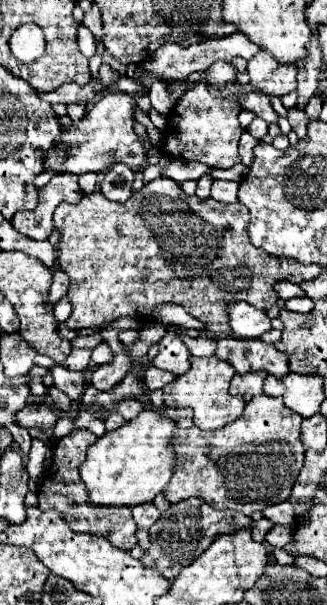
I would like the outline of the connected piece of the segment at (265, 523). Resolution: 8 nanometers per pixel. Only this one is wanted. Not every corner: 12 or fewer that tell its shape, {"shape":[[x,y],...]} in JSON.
{"shape":[[250,519],[252,539],[262,543],[266,531],[274,527],[272,521]]}

